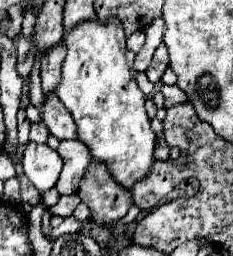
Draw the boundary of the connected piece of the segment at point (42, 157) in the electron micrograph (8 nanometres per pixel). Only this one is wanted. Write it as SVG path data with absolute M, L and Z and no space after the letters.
M28 142L24 152L24 174L40 190L54 188L62 170L62 158L48 144Z

